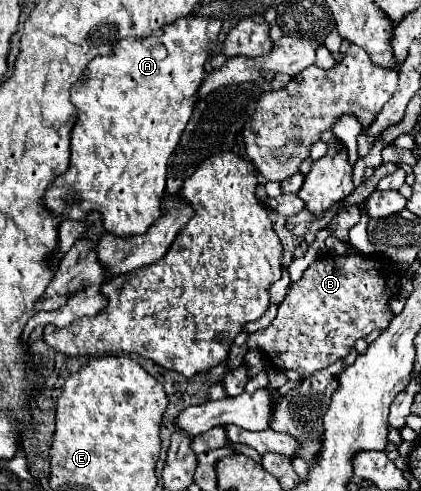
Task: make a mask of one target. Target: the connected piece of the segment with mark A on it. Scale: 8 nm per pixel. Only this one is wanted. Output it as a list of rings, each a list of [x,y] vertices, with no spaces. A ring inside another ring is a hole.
[[[187,16],[165,28],[161,36],[119,40],[111,56],[97,56],[89,62],[83,80],[77,82],[71,92],[71,100],[77,108],[77,124],[71,136],[71,164],[69,170],[47,188],[43,196],[47,212],[75,222],[85,222],[91,212],[99,212],[105,230],[119,238],[143,234],[155,224],[161,216],[159,204],[165,192],[167,160],[193,114],[195,94],[205,74],[203,66],[217,54],[219,30],[221,22],[217,18]]]

